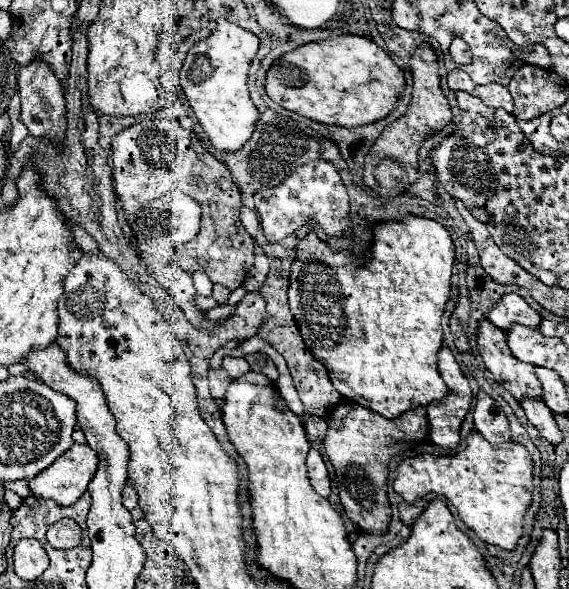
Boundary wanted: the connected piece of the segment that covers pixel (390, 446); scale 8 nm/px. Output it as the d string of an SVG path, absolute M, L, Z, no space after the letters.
M343 401L333 407L327 417L325 453L337 473L337 489L341 505L347 517L361 529L371 533L383 533L391 519L389 499L387 499L387 463L389 459L405 449L415 447L427 435L427 413L419 405L395 419L385 419L383 415L369 411L363 405Z

